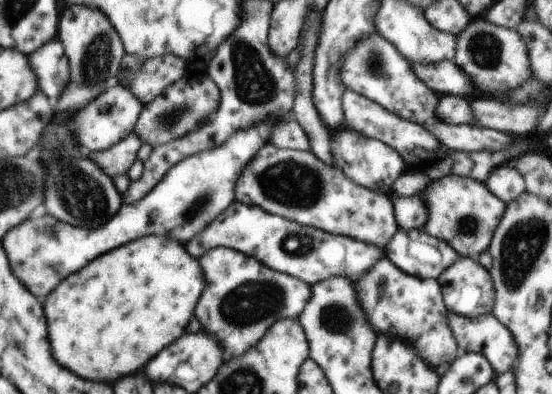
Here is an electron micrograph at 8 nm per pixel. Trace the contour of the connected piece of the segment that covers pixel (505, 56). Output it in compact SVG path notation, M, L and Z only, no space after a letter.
M472 18L468 26L455 35L456 54L453 61L476 84L476 92L482 97L506 98L512 90L518 90L532 78L526 42L520 33L509 28L500 28L485 18Z

